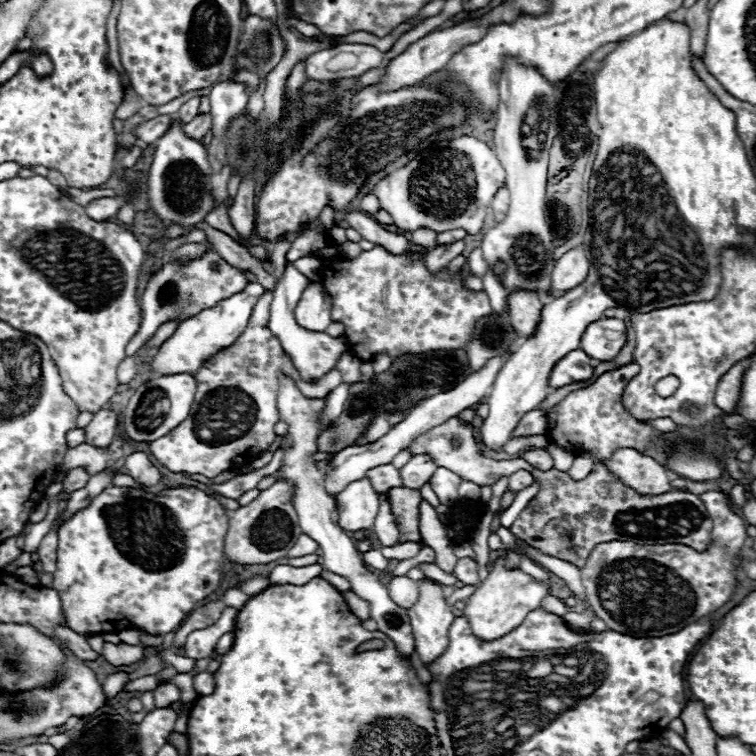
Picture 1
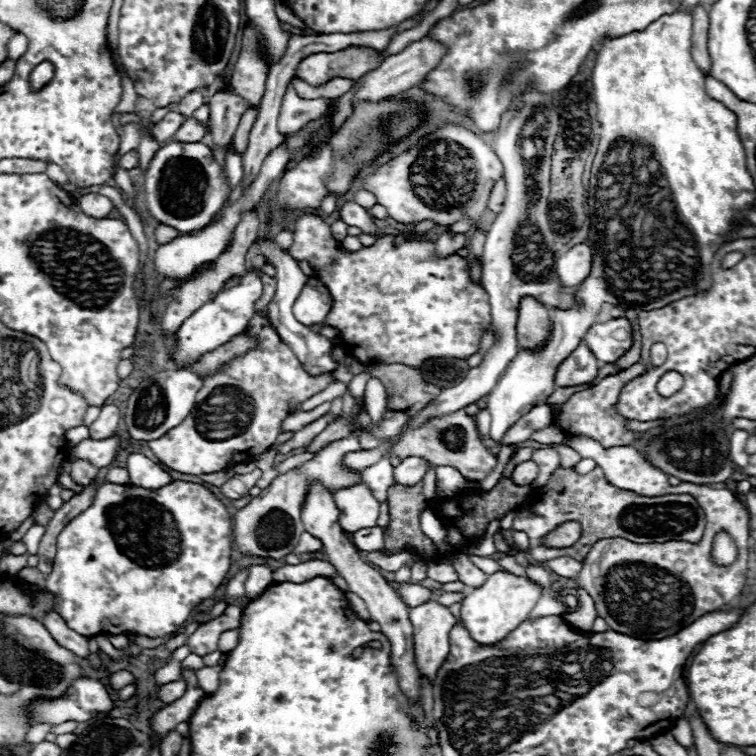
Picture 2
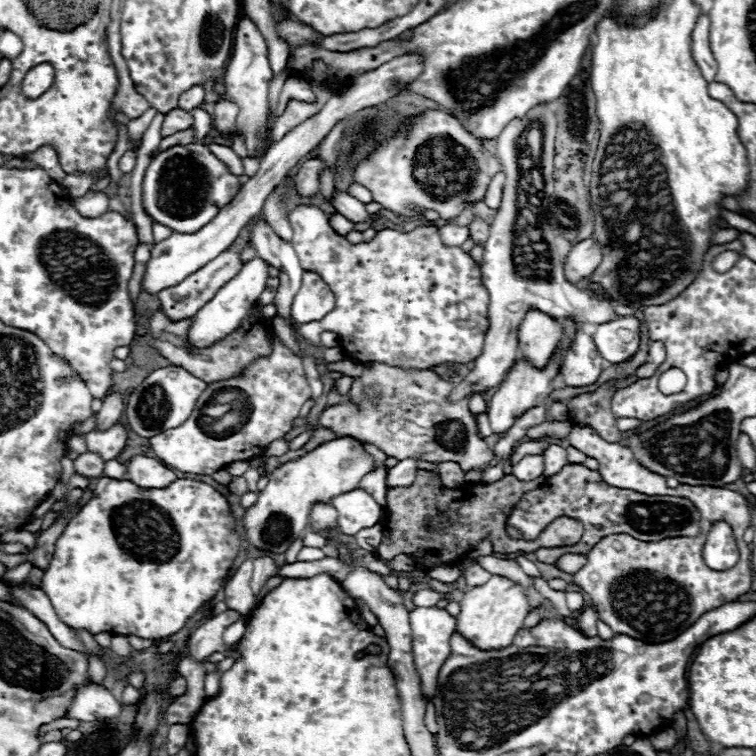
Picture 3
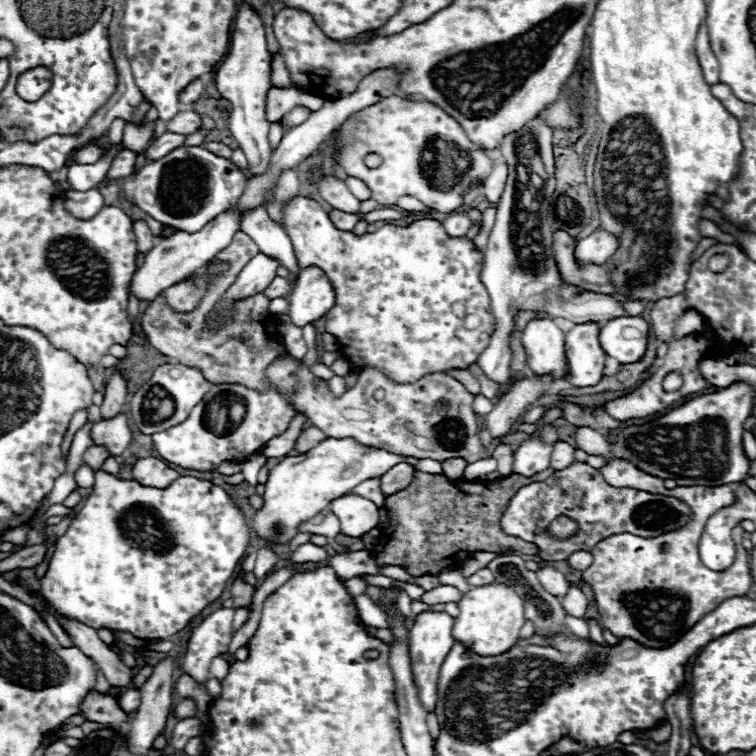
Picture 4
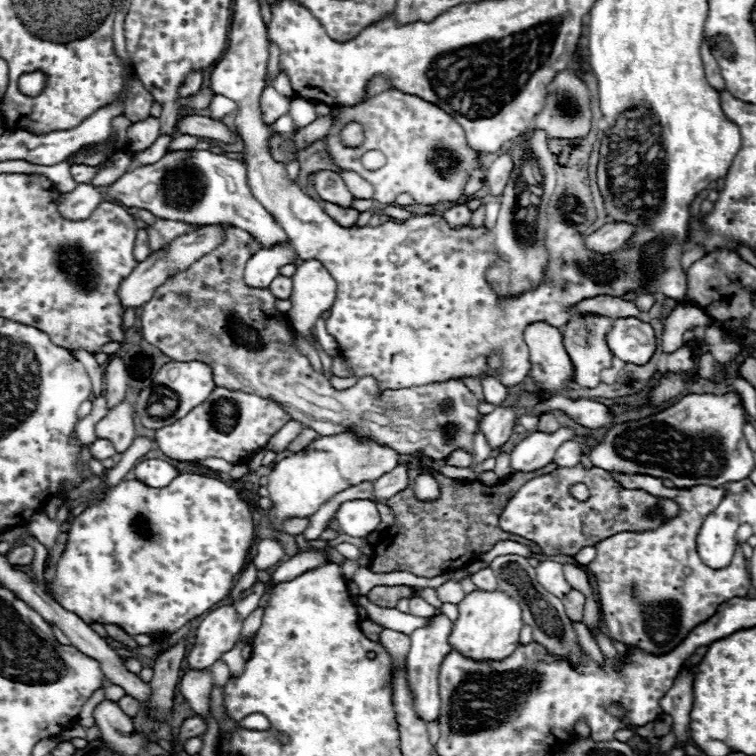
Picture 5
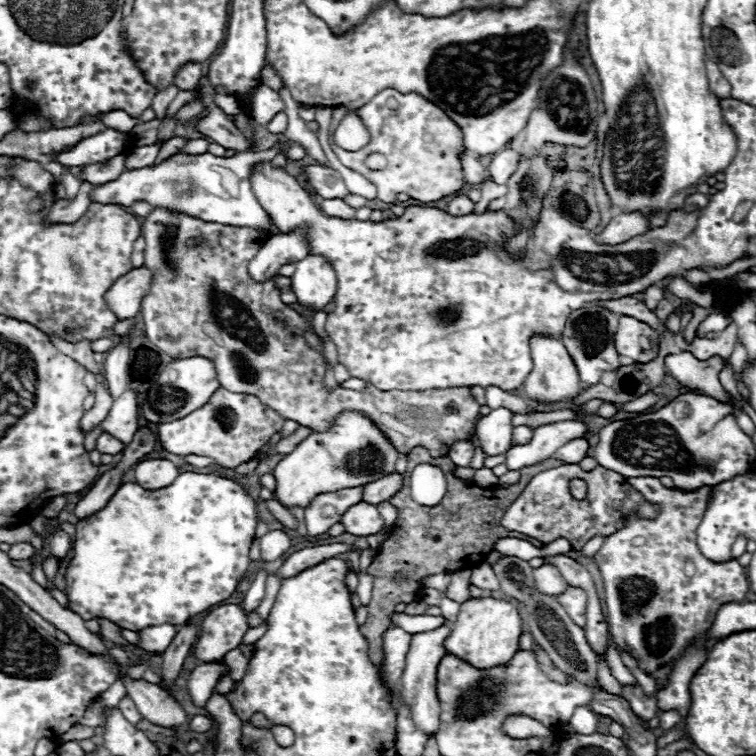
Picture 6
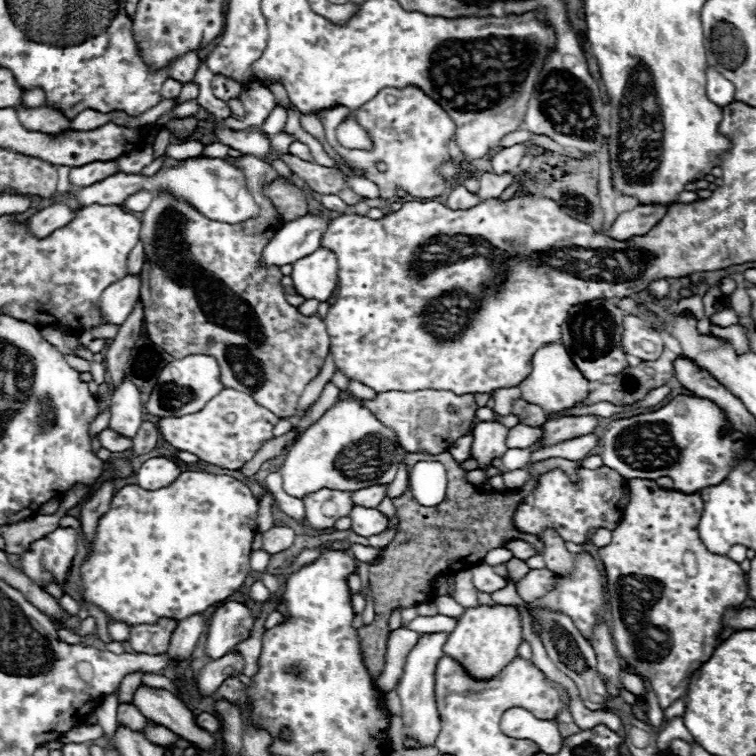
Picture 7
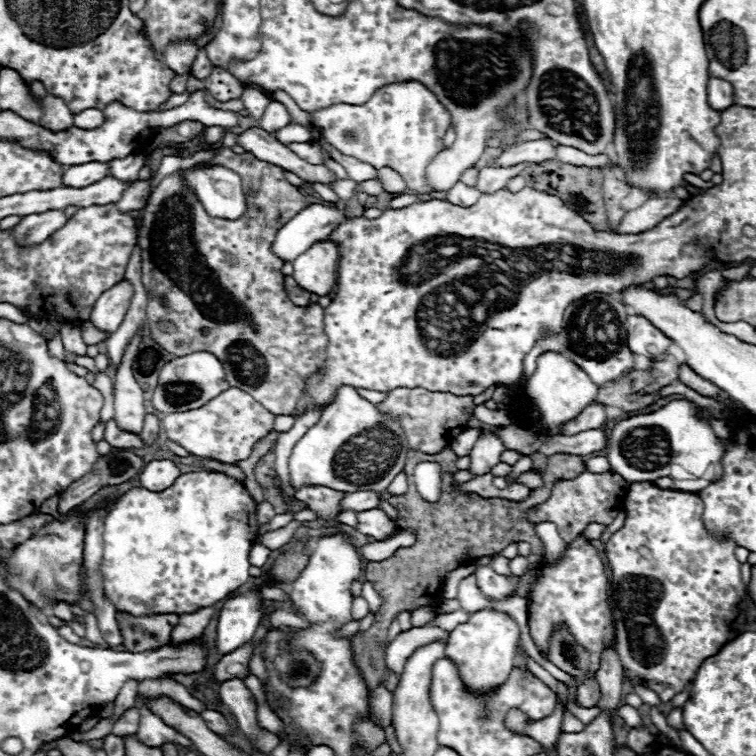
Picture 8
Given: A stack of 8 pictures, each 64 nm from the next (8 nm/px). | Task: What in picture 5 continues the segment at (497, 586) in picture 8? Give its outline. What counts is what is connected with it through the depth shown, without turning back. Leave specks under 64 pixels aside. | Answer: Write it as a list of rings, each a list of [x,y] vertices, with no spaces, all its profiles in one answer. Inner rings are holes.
[[[484,568],[484,570],[476,572],[476,574],[472,574],[470,580],[482,590],[494,590],[496,588],[496,576],[494,576],[494,572],[490,568]]]

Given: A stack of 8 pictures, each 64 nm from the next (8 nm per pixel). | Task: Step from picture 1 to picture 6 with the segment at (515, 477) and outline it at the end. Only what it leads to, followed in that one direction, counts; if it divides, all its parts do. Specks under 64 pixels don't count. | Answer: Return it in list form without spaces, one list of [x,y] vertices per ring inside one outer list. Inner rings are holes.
[[[564,420],[564,422],[540,426],[534,430],[530,442],[512,446],[506,452],[506,466],[508,470],[522,470],[526,466],[540,464],[552,458],[558,446],[570,442],[570,438],[582,438],[584,432],[586,432],[586,424],[576,420]]]

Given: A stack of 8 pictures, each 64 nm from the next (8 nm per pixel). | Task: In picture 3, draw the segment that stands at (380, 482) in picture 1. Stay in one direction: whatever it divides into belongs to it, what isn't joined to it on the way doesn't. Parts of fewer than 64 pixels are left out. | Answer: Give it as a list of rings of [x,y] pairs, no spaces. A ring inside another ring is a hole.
[[[369,443],[362,444],[365,450],[368,450],[370,454],[374,454],[376,458],[376,464],[374,464],[374,470],[368,472],[362,482],[360,482],[360,488],[366,490],[368,494],[374,496],[374,500],[384,506],[386,504],[386,476],[388,476],[388,468],[384,464],[386,460],[386,454],[382,450],[378,450],[376,446],[372,446]]]

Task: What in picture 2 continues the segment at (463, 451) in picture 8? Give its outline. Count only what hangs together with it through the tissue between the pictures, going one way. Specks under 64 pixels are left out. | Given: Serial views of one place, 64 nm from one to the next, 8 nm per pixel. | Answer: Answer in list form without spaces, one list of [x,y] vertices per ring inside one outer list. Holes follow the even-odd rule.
[[[436,466],[436,494],[438,498],[448,498],[458,494],[466,484],[466,478],[458,474],[452,466]]]

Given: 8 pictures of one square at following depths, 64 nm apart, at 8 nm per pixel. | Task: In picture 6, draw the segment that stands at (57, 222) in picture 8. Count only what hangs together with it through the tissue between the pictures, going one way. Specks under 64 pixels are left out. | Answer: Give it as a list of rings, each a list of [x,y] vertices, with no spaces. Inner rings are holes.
[[[82,182],[76,198],[56,200],[56,204],[52,206],[52,212],[50,212],[50,220],[52,222],[76,222],[76,220],[80,220],[88,212],[90,204],[94,204],[94,200],[90,198],[92,192],[94,192],[94,186],[88,182]]]

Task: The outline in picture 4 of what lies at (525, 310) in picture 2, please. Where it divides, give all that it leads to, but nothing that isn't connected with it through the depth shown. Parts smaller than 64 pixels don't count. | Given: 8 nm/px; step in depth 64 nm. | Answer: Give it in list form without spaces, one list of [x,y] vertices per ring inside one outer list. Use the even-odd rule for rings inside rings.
[[[534,318],[522,330],[522,346],[526,350],[526,364],[534,374],[552,372],[554,378],[566,374],[564,332],[552,318]]]

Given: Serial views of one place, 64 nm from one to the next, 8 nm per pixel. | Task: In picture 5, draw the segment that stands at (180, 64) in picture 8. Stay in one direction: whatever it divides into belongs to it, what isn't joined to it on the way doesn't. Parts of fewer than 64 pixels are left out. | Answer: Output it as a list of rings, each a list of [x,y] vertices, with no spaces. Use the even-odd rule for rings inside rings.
[[[202,72],[190,74],[190,78],[186,78],[186,84],[180,88],[180,98],[190,98],[190,96],[198,94],[198,90],[202,88],[202,82],[204,82]]]

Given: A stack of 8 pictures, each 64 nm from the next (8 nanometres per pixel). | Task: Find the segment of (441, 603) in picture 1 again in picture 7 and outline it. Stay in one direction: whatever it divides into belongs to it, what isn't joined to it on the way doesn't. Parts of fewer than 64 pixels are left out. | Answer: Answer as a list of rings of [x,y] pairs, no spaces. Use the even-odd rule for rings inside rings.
[[[434,632],[434,634],[422,634],[416,642],[416,646],[410,650],[404,666],[404,674],[398,680],[396,692],[402,700],[402,722],[404,722],[404,734],[412,734],[418,738],[420,746],[434,744],[438,732],[440,732],[440,716],[436,708],[436,698],[434,698],[434,672],[438,660],[444,656],[444,642],[448,634],[446,632]]]

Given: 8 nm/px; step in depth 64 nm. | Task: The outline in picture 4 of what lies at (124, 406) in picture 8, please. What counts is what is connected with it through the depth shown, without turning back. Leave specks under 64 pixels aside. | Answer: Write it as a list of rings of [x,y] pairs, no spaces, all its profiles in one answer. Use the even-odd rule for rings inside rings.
[[[118,414],[112,420],[94,424],[90,430],[90,438],[94,446],[104,446],[110,452],[110,456],[120,456],[132,440],[126,414]]]

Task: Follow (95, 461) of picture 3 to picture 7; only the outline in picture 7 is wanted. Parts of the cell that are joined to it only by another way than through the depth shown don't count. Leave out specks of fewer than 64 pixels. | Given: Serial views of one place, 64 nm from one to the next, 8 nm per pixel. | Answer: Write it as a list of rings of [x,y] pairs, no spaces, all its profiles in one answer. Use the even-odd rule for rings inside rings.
[[[110,428],[102,430],[100,436],[98,436],[98,440],[100,440],[100,446],[106,448],[106,450],[110,450],[110,452],[124,452],[124,450],[128,450],[132,446],[130,438],[124,438],[124,436],[116,434]]]

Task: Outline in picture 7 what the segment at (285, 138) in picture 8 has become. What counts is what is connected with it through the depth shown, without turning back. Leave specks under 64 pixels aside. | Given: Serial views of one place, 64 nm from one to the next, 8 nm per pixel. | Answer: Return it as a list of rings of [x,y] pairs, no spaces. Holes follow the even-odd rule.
[[[284,132],[270,136],[272,150],[274,150],[274,152],[278,152],[278,154],[286,154],[286,152],[288,152],[288,146],[290,146],[292,142],[294,142],[294,140],[292,140],[288,134],[284,134]]]

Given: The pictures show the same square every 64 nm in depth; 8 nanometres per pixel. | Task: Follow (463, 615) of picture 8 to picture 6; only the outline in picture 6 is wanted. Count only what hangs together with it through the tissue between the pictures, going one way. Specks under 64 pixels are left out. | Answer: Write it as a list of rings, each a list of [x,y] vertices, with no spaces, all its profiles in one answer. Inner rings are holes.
[[[392,612],[390,614],[390,624],[396,626],[396,628],[406,630],[408,634],[434,630],[442,622],[444,622],[442,616],[426,616],[426,614],[424,616],[408,616],[408,614],[398,614],[398,612]]]

